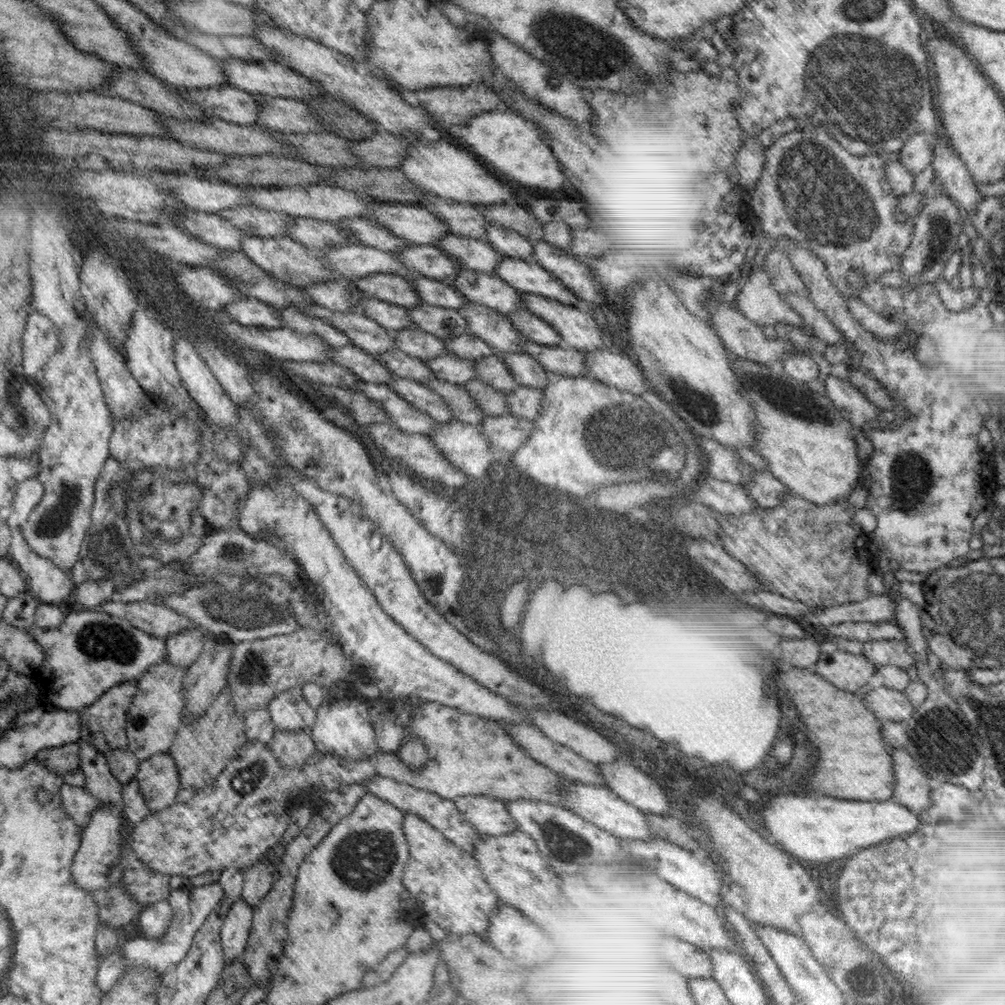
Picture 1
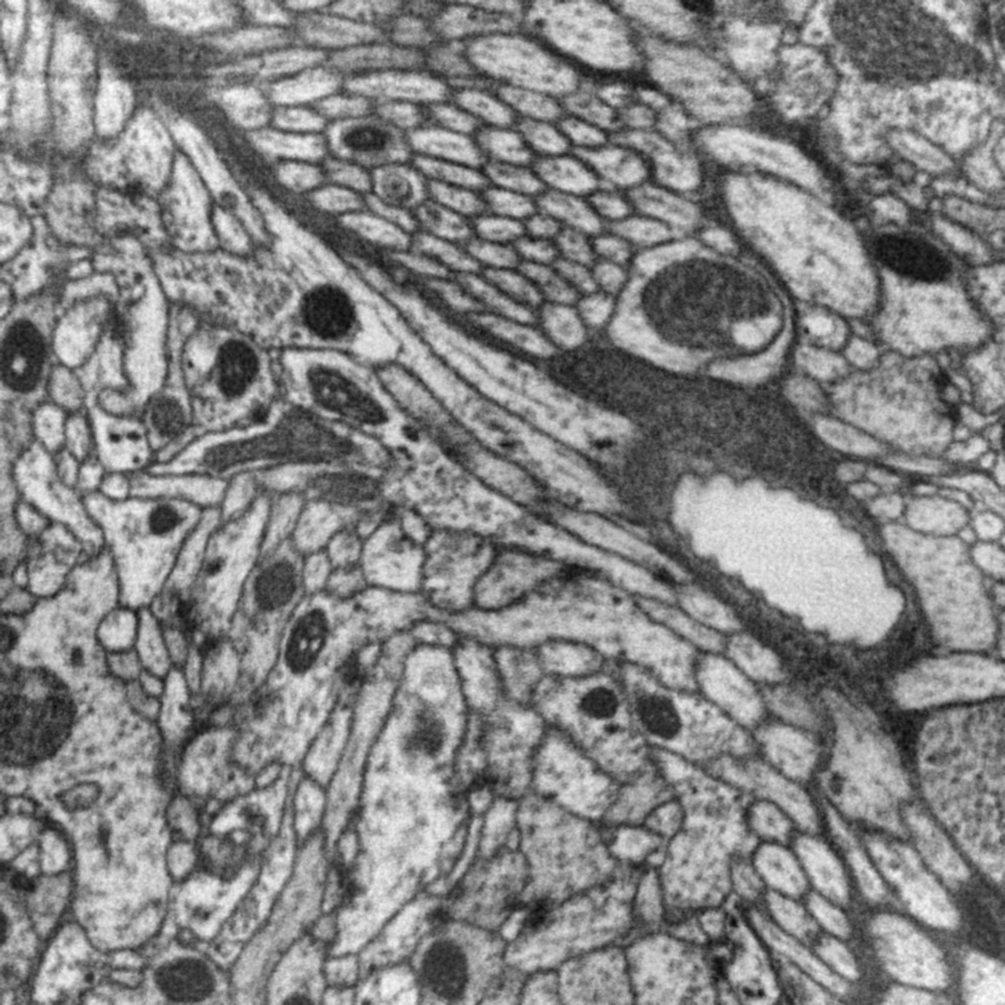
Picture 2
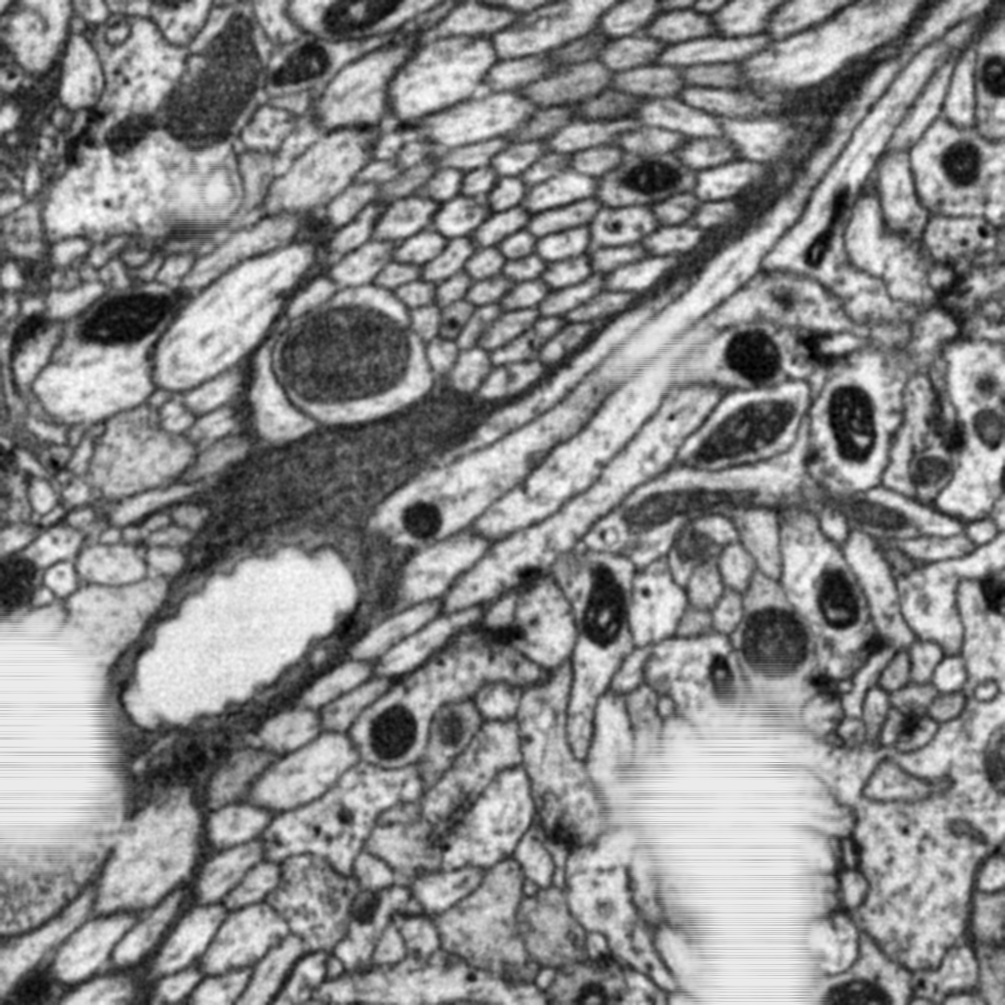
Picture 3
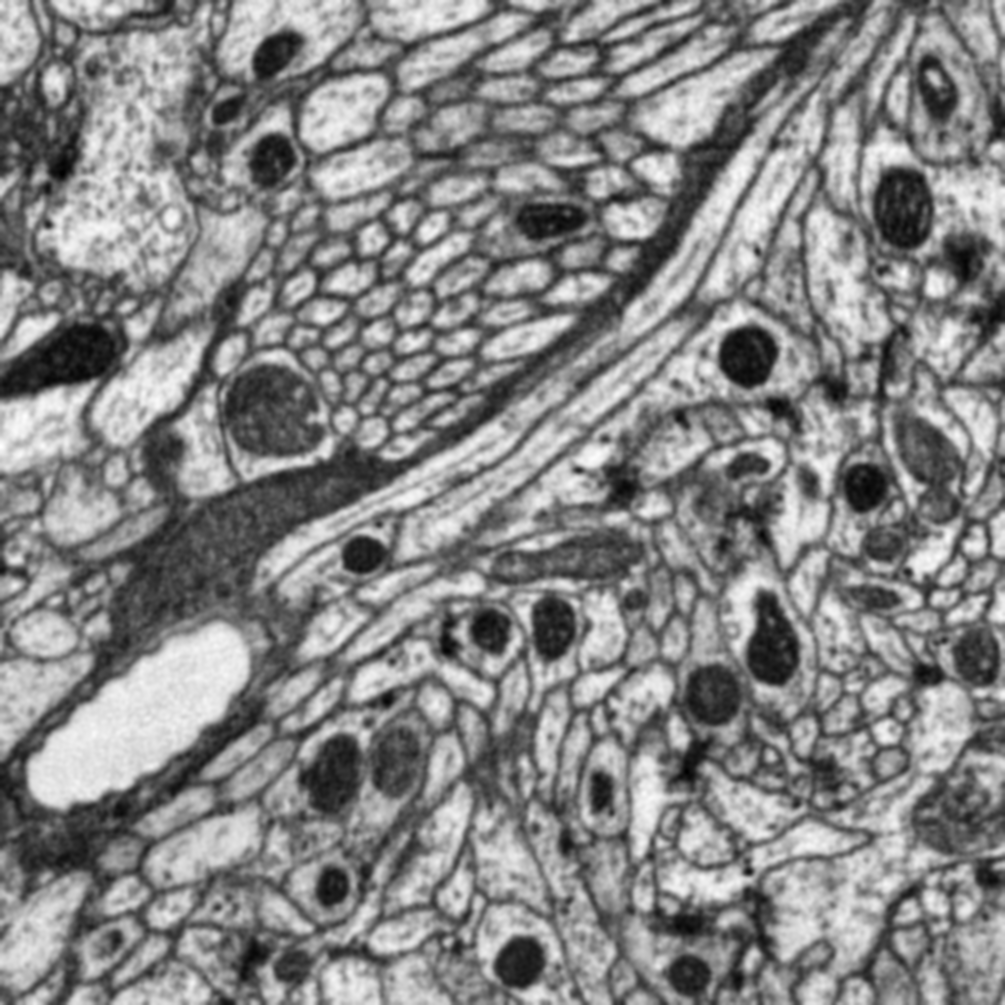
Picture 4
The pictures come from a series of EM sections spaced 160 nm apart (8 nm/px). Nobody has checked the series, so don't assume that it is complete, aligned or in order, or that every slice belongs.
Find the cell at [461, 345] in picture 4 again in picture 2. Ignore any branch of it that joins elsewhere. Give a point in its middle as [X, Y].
[434, 219]

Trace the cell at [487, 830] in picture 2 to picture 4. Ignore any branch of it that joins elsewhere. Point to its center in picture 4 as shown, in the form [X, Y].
[455, 896]

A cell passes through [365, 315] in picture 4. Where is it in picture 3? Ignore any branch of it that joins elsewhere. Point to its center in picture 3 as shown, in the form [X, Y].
[500, 226]

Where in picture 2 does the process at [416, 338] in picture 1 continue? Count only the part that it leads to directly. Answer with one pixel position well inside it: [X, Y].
[494, 229]

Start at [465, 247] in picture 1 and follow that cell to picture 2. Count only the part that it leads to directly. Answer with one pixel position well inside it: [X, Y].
[542, 136]

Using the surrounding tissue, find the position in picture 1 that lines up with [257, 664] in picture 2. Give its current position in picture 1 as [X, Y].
[206, 776]

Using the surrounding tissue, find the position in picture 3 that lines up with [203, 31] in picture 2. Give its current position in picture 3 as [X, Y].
[867, 66]

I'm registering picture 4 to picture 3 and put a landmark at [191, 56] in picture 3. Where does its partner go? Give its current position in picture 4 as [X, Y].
[162, 88]

